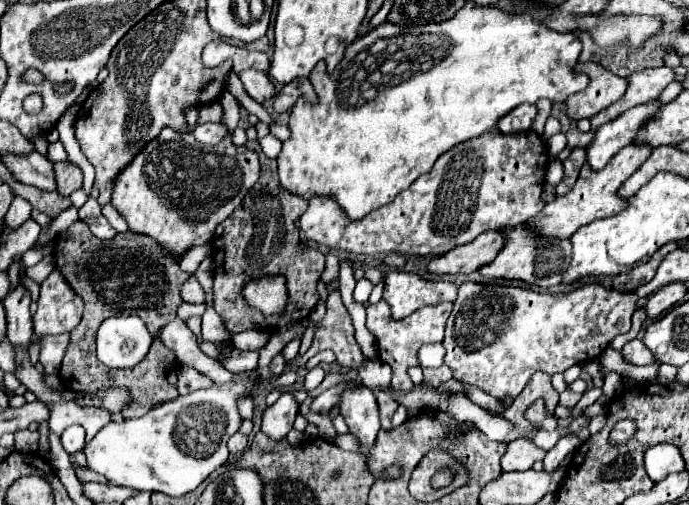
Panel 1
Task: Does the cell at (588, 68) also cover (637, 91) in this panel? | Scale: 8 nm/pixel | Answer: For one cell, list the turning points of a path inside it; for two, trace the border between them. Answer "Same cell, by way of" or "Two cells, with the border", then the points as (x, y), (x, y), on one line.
Two cells, with the border (590, 120), (594, 115), (600, 113), (602, 109), (606, 109), (606, 107), (609, 107), (624, 96), (627, 89), (627, 78)

